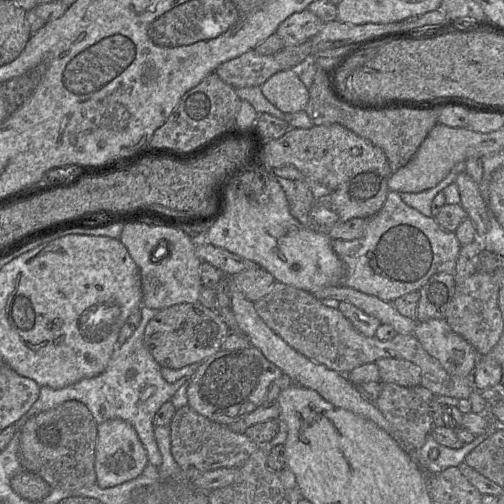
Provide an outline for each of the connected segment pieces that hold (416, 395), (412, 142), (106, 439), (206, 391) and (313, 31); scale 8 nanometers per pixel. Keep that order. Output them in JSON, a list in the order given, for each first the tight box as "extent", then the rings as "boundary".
[{"extent":[375,383,435,451],"boundary":[[[383,383],[381,393],[375,406],[382,412],[403,444],[416,451],[423,447],[434,425],[430,412],[430,404],[435,395],[427,388],[419,385],[404,387],[394,383]]]},{"extent":[305,68,440,172],"boundary":[[[331,68],[318,69],[309,88],[310,96],[305,112],[314,126],[340,124],[381,148],[393,172],[405,166],[438,123],[440,109],[417,110],[401,106],[373,109],[355,105],[344,98],[338,90],[335,73]]]},{"extent":[95,419,148,488],"boundary":[[[110,419],[98,425],[95,450],[97,484],[109,488],[139,476],[148,464],[147,451],[134,427],[121,419]]]},{"extent":[188,347,283,425],"boundary":[[[256,347],[221,349],[200,363],[188,386],[188,405],[199,414],[222,425],[230,425],[261,406],[271,384],[283,372]]]},{"extent":[276,9,324,46],"boundary":[[[308,9],[286,18],[276,30],[284,46],[297,46],[315,36],[324,23]]]}]

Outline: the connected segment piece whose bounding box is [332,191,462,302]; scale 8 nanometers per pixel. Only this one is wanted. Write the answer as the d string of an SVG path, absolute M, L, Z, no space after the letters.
M389 191L382 209L368 219L363 237L354 240L332 240L332 248L345 269L341 285L387 302L393 302L405 294L419 291L437 273L454 274L461 247L454 232L443 230L435 217L427 217L407 205L395 191Z

